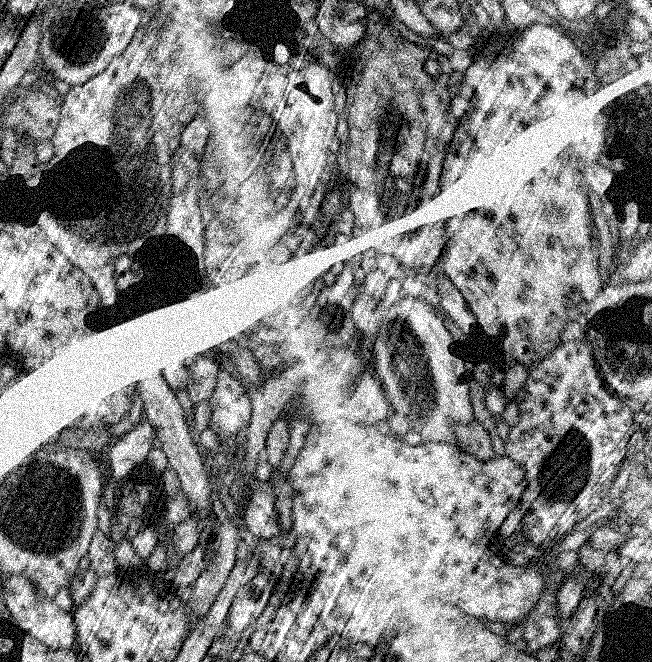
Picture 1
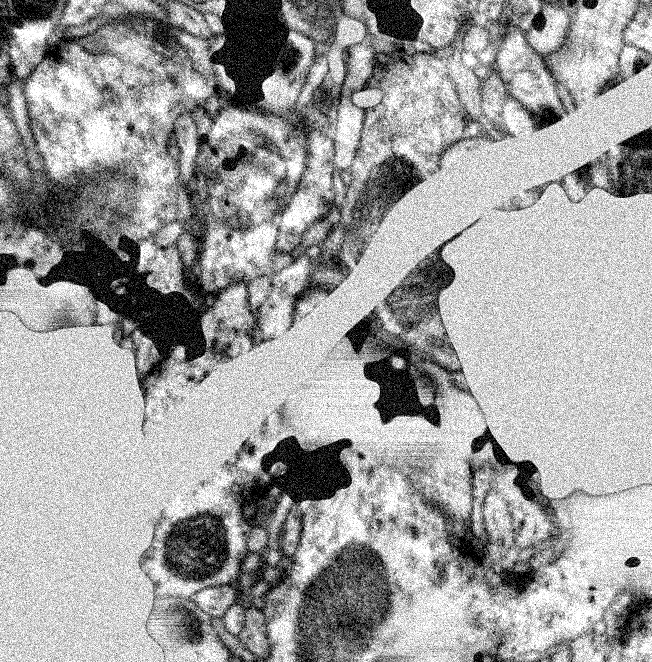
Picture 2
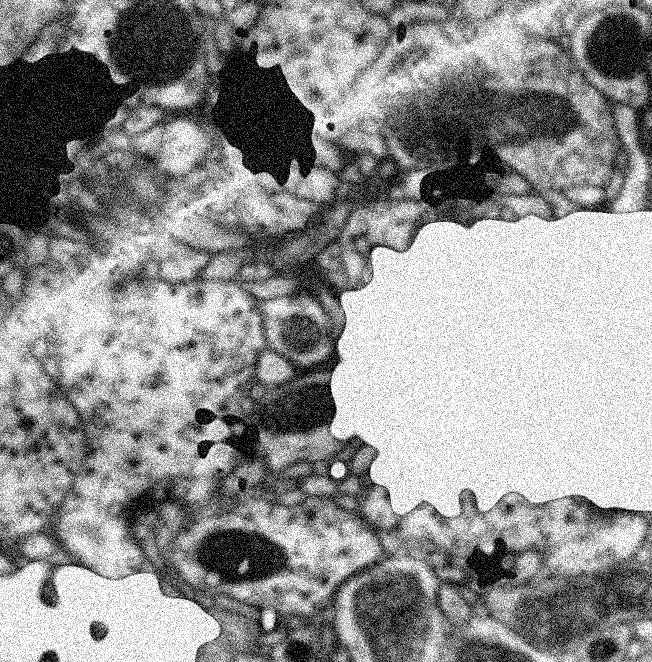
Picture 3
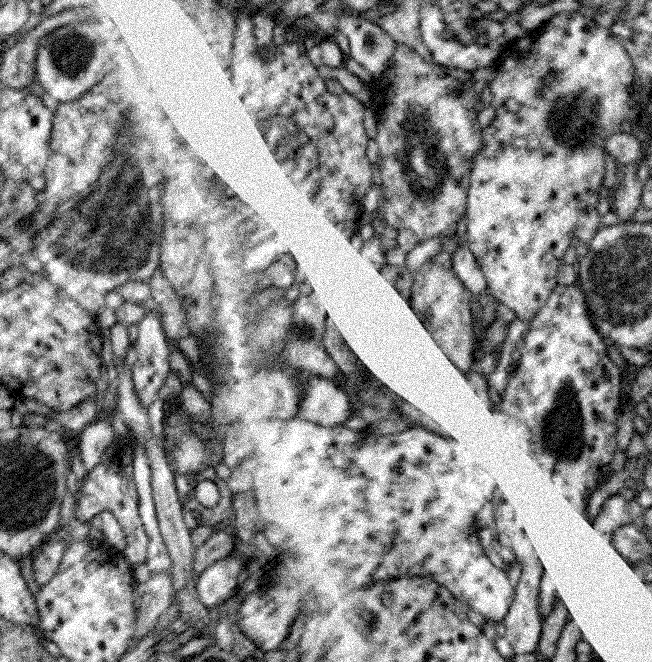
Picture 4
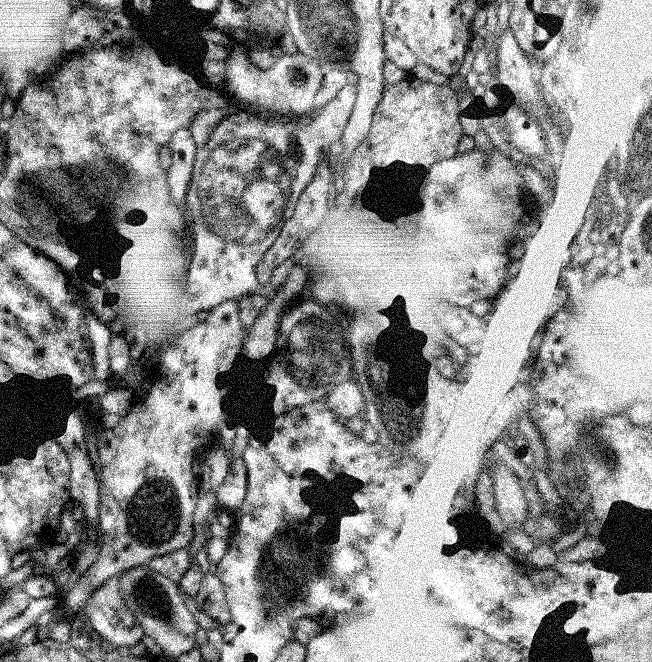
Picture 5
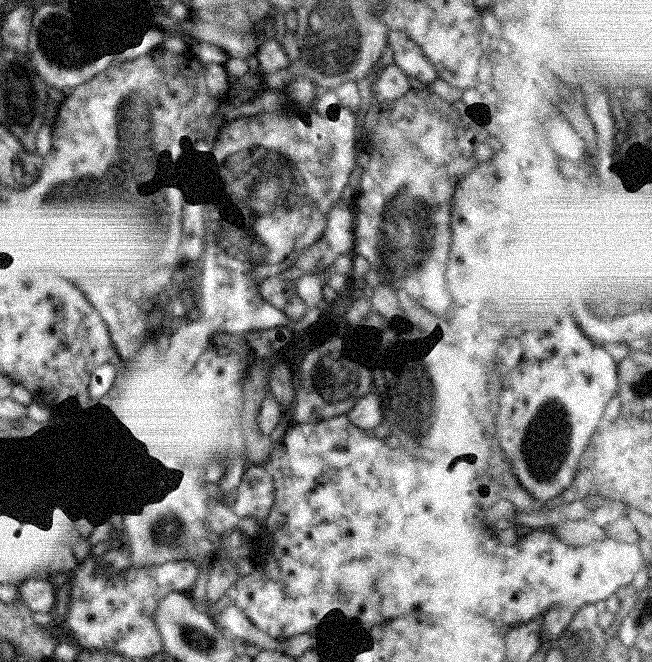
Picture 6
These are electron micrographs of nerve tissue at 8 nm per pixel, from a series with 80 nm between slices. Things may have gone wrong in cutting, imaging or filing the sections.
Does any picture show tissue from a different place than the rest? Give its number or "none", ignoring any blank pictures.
none

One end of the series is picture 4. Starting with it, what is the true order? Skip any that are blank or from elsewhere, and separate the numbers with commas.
4, 1, 3, 6, 5, 2

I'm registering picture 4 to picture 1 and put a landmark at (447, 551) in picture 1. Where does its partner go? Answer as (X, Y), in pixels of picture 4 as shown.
(430, 535)

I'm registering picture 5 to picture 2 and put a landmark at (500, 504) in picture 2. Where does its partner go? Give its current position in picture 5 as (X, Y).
(512, 498)

